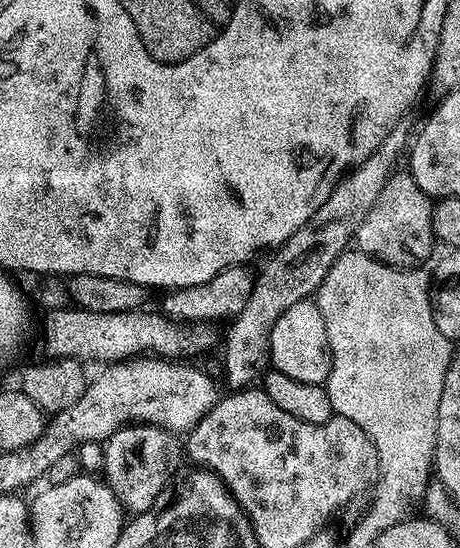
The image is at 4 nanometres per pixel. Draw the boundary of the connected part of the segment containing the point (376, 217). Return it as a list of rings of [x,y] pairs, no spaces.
[[[397,169],[382,185],[378,201],[374,201],[370,213],[362,217],[354,236],[355,246],[364,255],[369,255],[379,263],[389,263],[391,267],[415,268],[423,259],[432,255],[432,208],[433,200],[414,181],[411,170]]]

